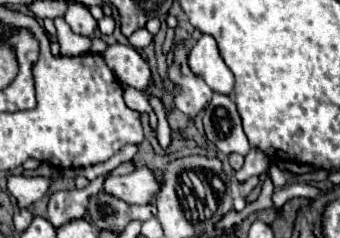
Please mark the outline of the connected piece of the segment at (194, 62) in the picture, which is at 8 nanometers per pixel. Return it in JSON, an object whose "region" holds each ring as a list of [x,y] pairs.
{"region":[[[202,36],[188,54],[190,70],[200,76],[214,92],[230,94],[234,88],[234,74],[224,64],[216,40],[212,36]]]}

